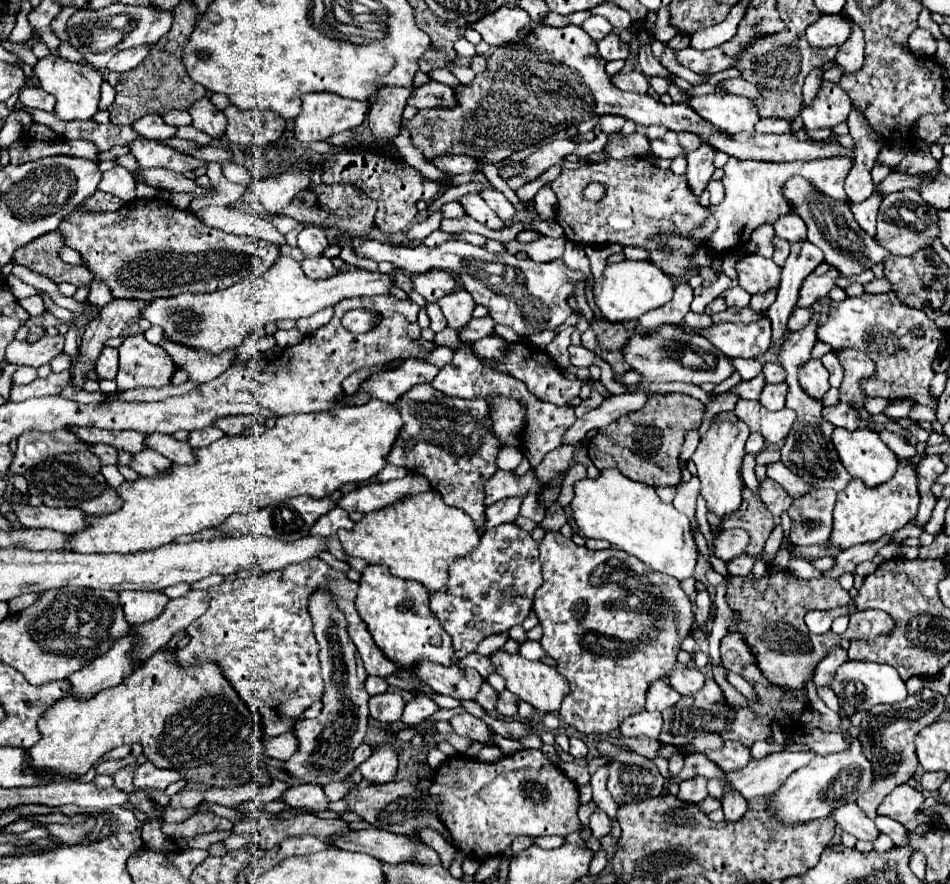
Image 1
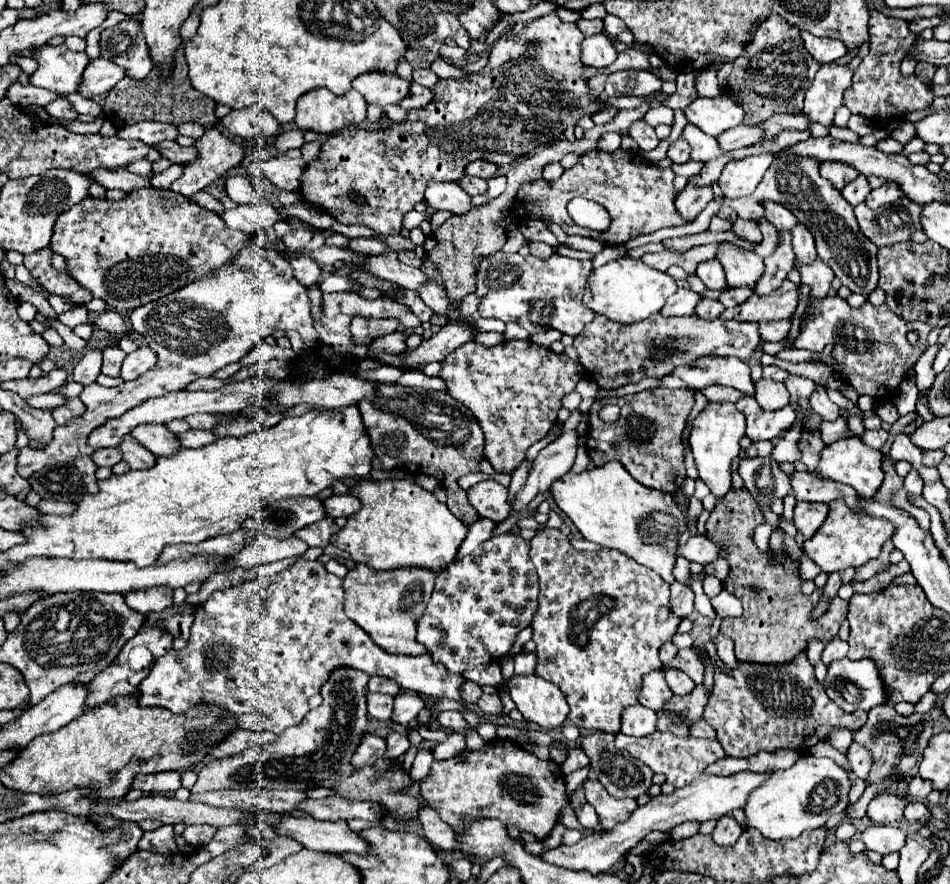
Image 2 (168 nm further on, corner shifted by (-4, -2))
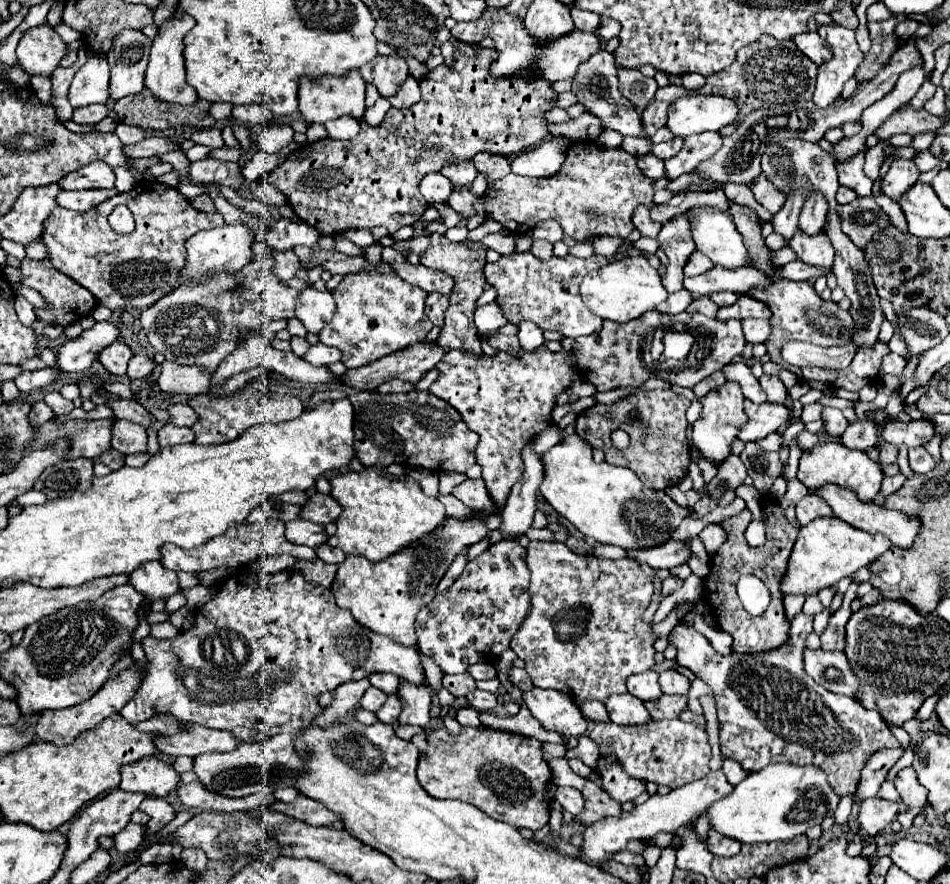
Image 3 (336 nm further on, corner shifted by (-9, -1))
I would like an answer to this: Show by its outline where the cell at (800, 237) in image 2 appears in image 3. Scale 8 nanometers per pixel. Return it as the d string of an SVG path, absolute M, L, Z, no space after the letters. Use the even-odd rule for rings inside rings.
M813 191L801 209L799 229L805 231L807 235L815 235L823 231L825 215L827 215L827 199L819 191Z

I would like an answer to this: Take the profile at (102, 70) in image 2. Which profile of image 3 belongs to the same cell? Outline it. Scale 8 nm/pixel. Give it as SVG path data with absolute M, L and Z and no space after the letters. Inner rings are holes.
M91 55L73 77L73 83L69 87L69 103L73 107L87 107L91 103L105 103L107 99L109 99L107 57Z

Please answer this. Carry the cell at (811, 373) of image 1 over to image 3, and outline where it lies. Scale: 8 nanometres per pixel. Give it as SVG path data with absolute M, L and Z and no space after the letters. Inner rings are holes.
M825 407L823 409L823 429L827 435L831 437L841 437L845 427L847 427L847 419L843 417L841 409L833 409L833 407Z

